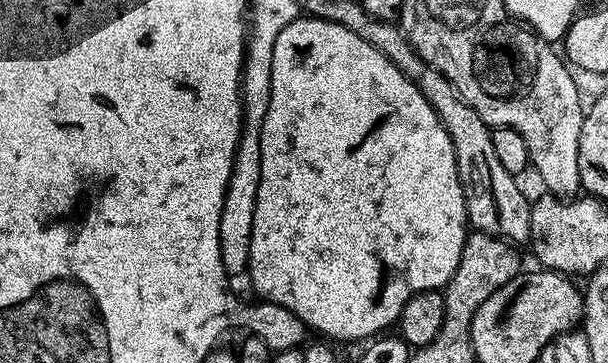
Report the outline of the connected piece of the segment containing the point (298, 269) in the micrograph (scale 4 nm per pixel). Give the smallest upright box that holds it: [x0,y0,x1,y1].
[246,16,469,340]

